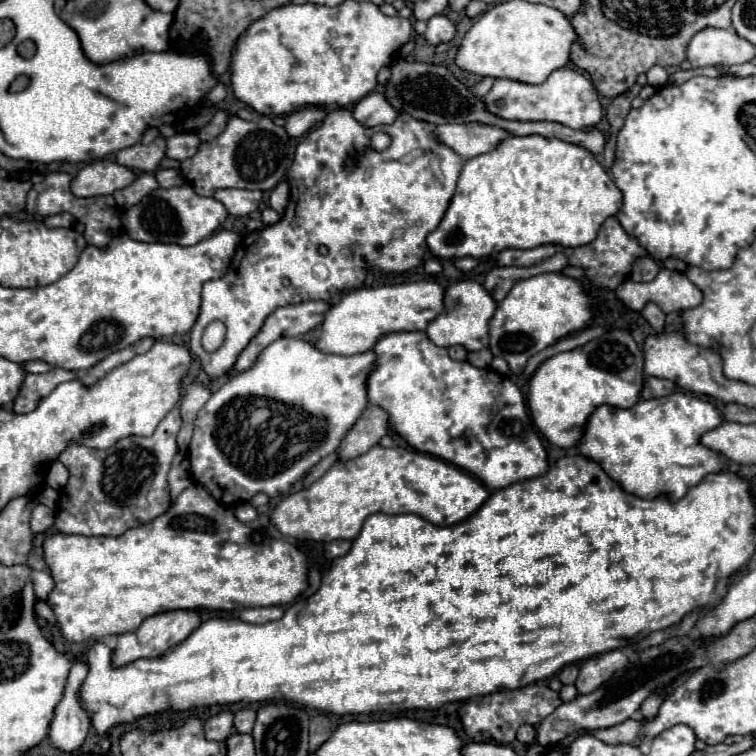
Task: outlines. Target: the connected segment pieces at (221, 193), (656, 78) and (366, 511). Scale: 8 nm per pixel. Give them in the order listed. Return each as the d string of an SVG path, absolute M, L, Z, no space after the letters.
M218 189L214 197L220 197L220 201L226 205L228 213L236 215L248 215L254 209L258 209L262 201L262 191L248 191L248 189Z
M658 65L652 67L646 75L648 75L648 85L650 85L650 87L662 87L662 85L668 83L668 77L670 77L668 69L658 67Z
M380 445L372 447L368 453L348 459L336 461L318 481L310 487L304 487L288 497L284 497L268 517L268 525L274 527L284 537L294 537L298 541L334 541L334 539L356 539L364 521L374 513L398 515L398 513L416 513L422 519L434 525L454 525L470 517L470 513L478 511L480 505L486 501L488 491L486 487L472 477L470 473L458 469L452 463L446 463L438 457L408 449L408 447L392 447L384 449Z

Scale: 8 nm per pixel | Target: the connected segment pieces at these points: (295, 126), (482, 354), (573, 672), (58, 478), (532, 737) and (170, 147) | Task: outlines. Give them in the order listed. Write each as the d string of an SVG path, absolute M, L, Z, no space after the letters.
M306 107L300 109L298 113L288 115L288 123L286 123L286 131L290 133L290 137L300 137L304 135L314 123L322 121L326 117L326 109L324 107Z
M488 348L478 352L469 352L467 355L468 362L481 369L488 369L492 359L493 355Z
M566 665L560 673L558 673L558 679L564 683L564 685L574 685L578 677L578 667L576 665Z
M52 461L52 463L48 465L48 471L46 471L44 481L46 481L46 485L50 485L52 489L62 489L62 487L68 483L68 477L70 477L68 469L66 469L60 461Z
M522 725L522 727L518 729L518 733L516 733L516 739L518 739L520 743L534 743L534 741L536 741L536 731L534 731L534 727L532 727L532 725Z
M178 133L166 139L166 155L176 159L176 161L184 161L196 155L198 147L202 145L200 137L196 133Z

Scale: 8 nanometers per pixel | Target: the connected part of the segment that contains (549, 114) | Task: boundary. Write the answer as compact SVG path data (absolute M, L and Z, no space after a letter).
M564 67L554 71L542 85L528 85L510 79L496 79L492 89L482 97L486 111L510 121L556 121L572 129L590 129L602 117L598 93L588 77L576 69Z

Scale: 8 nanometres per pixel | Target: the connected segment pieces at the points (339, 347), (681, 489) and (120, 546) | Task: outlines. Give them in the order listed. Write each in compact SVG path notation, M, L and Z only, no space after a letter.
M414 281L386 287L362 287L346 293L332 305L330 313L318 331L306 335L324 353L356 355L374 349L374 345L388 333L398 331L424 331L444 309L446 289L436 281Z
M686 393L638 401L630 409L600 405L584 425L578 451L582 457L598 463L626 493L634 493L638 497L658 497L658 493L666 491L676 501L708 473L726 469L722 457L718 467L716 451L700 445L702 433L720 423L722 417L718 417L716 405Z
M202 485L186 487L166 513L142 527L128 529L120 537L82 537L64 533L46 537L44 557L56 581L48 605L60 623L62 635L74 643L132 633L146 617L176 609L232 611L244 607L290 605L308 589L308 559L296 545L274 537L252 543L250 529L238 525L232 509L220 505Z

